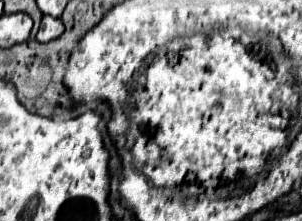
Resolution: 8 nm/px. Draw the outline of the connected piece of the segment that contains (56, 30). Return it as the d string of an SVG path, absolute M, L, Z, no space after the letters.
M43 16L43 22L41 22L41 28L37 32L37 40L41 42L49 42L49 40L55 40L57 36L61 36L65 30L61 18L51 18L51 16Z

